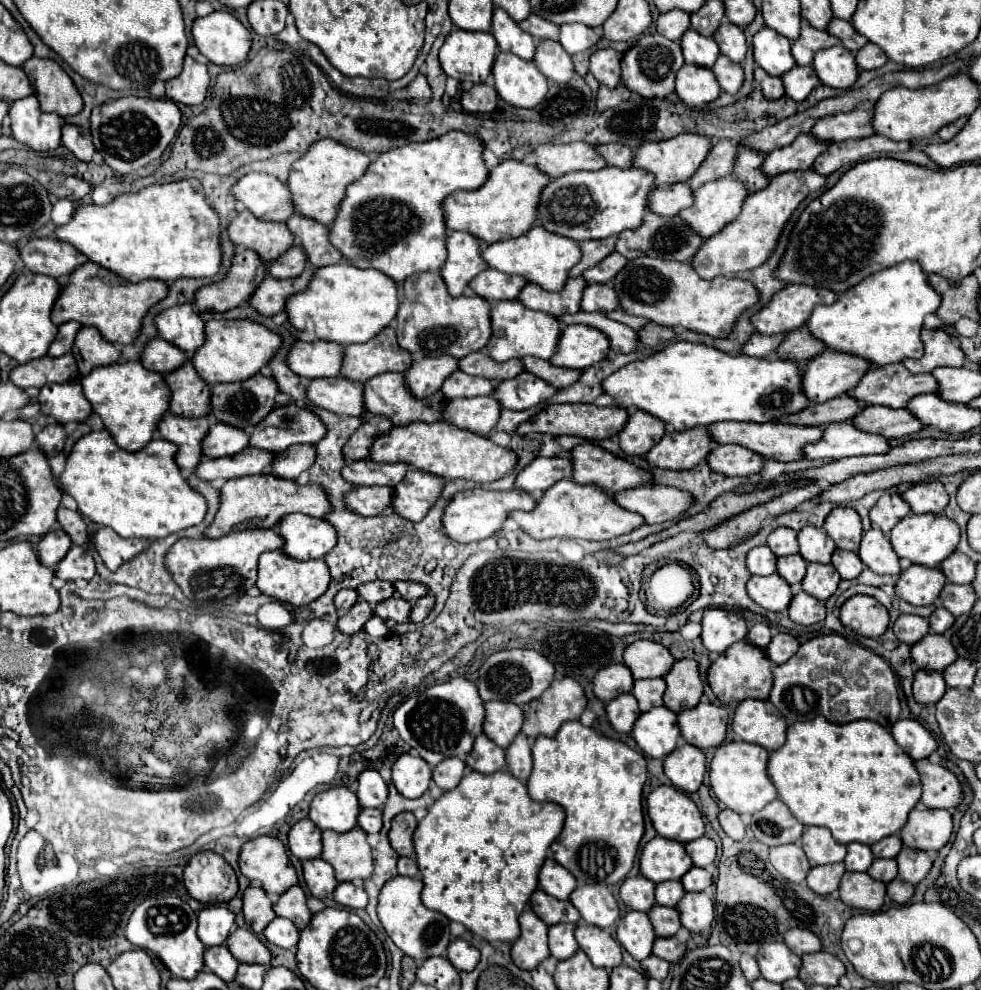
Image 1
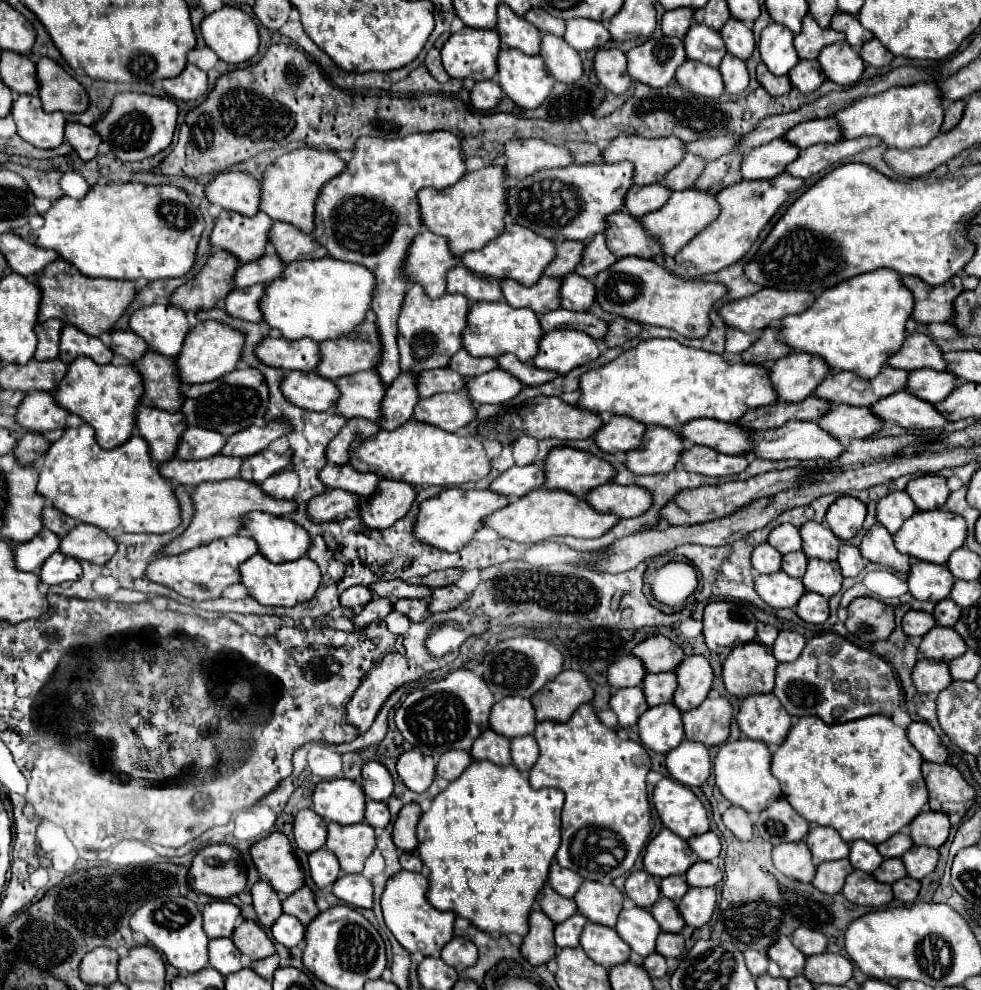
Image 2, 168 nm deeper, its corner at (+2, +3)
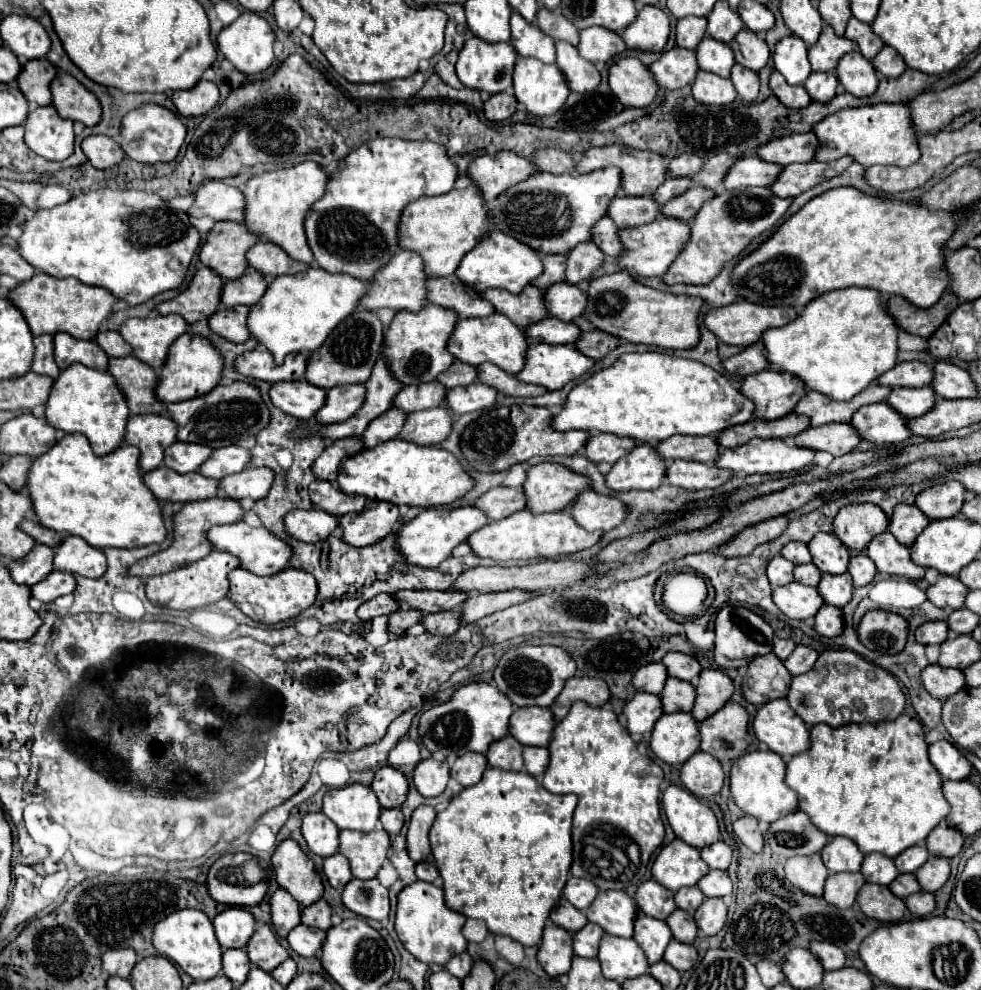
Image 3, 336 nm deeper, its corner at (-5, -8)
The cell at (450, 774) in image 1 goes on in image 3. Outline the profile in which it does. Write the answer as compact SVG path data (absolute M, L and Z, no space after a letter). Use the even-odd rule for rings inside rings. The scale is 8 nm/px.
M464 753L462 757L456 759L456 763L452 765L452 777L460 781L460 785L468 787L468 785L476 785L482 779L482 773L486 771L488 761L486 755L480 753Z

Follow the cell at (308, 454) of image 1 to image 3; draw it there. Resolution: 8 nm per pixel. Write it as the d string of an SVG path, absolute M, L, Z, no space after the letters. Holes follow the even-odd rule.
M246 467L244 471L240 473L234 473L234 475L228 475L224 479L218 481L218 487L220 491L224 491L224 495L228 499L244 499L244 497L250 497L250 499L262 499L264 495L268 495L270 491L270 485L274 481L274 471L272 469L266 469L266 467Z

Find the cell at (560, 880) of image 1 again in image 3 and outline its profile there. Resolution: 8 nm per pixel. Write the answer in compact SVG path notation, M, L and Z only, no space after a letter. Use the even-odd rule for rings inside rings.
M570 877L564 887L564 895L576 909L586 911L590 907L590 903L594 901L594 897L598 895L598 887L594 883L590 883L588 879Z

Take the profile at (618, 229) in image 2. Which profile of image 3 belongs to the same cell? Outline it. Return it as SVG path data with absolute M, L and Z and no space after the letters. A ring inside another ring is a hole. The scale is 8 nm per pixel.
M606 215L592 227L592 241L608 257L620 255L620 239L616 239L616 225Z

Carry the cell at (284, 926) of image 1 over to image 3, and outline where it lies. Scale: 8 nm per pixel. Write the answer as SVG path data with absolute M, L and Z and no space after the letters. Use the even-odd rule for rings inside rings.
M298 925L288 933L288 943L302 957L314 957L316 951L322 947L324 939L326 939L326 931L306 925Z

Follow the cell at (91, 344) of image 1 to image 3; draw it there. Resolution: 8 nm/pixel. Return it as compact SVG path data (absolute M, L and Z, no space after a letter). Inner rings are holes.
M68 333L54 335L54 361L60 369L72 363L82 363L100 371L106 371L108 367L108 355L104 355L104 351L94 341L82 341L70 337Z

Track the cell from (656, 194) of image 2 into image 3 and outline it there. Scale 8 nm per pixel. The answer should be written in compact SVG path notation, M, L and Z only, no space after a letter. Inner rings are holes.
M614 197L606 213L616 227L640 227L660 215L660 205L652 197Z

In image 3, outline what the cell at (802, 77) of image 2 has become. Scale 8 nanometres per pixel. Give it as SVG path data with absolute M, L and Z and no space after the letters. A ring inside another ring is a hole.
M816 71L806 79L804 87L812 95L814 101L828 103L838 93L838 77L832 71L826 71L826 73Z

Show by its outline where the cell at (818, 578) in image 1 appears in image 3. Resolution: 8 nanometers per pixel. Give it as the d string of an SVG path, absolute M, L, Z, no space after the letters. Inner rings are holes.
M822 573L818 591L822 595L822 599L828 605L836 605L836 607L844 607L850 599L852 599L852 577L848 573L842 575L830 575L830 573Z

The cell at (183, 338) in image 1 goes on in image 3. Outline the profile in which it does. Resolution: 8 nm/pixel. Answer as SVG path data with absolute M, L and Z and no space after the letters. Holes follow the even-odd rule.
M150 315L150 317L144 317L144 319L124 321L120 325L118 333L132 347L132 355L136 359L150 365L154 371L158 371L164 365L164 357L168 355L168 347L186 331L186 327L188 327L188 323L180 315Z

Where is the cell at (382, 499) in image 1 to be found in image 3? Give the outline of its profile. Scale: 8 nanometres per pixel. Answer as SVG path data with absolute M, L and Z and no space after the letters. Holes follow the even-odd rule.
M310 509L310 511L290 511L284 517L284 529L290 537L304 541L304 543L318 543L328 539L328 535L338 527L338 519L332 519L332 515Z

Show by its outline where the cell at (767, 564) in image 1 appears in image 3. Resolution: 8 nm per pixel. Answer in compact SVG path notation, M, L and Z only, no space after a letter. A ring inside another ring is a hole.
M780 555L774 557L774 559L768 563L768 579L770 579L772 587L788 585L788 583L794 579L792 571L794 571L794 565L792 565L788 559L784 559L784 557L780 557Z

